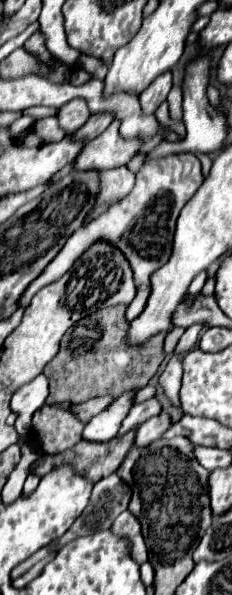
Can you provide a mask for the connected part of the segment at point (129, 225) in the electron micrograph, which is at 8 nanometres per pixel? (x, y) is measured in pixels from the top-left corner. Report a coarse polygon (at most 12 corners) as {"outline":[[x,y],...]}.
{"outline":[[193,154],[147,160],[135,188],[81,226],[21,306],[97,240],[129,260],[135,320],[173,248],[179,210],[203,184]]}

